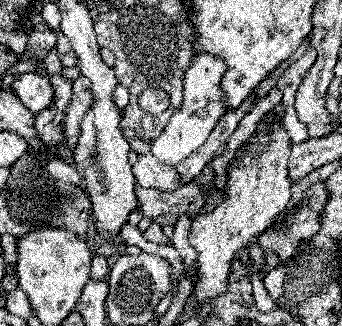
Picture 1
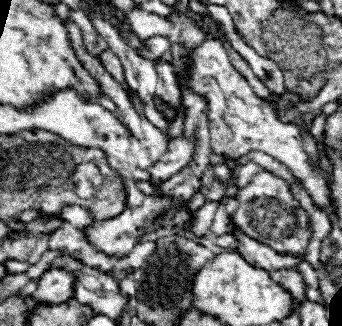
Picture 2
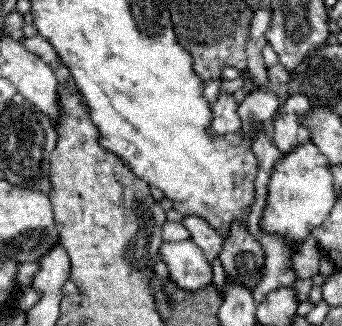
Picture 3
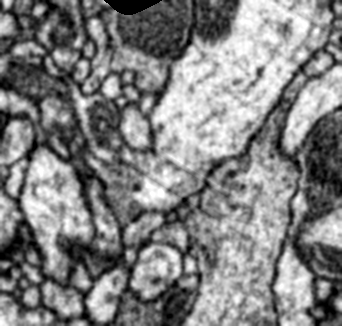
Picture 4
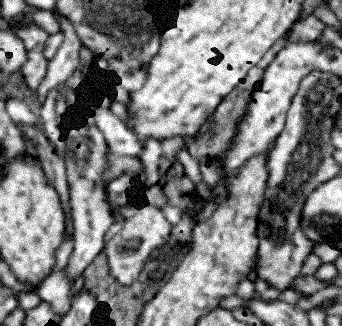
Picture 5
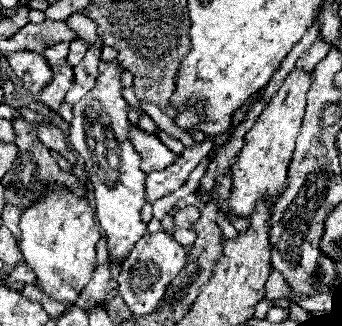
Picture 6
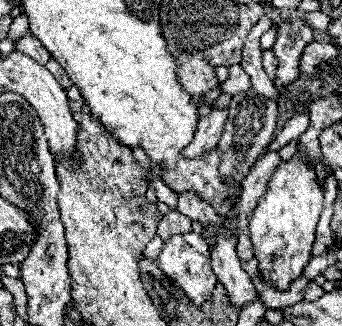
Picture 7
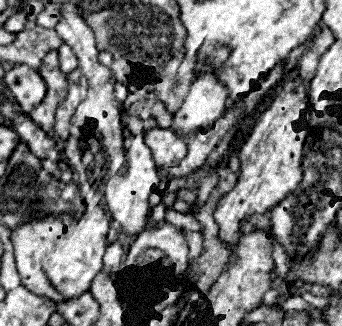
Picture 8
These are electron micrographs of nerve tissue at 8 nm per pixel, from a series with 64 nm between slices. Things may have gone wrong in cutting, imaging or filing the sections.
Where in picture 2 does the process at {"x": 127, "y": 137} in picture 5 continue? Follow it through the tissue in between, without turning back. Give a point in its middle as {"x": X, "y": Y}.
{"x": 178, "y": 152}

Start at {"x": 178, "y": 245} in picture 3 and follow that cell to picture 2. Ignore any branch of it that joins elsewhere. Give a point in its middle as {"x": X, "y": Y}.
{"x": 266, "y": 210}

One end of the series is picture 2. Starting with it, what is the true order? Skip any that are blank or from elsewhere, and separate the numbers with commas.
2, 1, 8, 6, 5, 7, 4, 3

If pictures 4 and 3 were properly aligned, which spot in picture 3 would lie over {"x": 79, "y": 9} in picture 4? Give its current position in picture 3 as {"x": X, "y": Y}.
{"x": 281, "y": 10}

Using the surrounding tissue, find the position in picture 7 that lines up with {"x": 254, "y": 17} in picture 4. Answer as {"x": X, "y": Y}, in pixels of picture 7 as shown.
{"x": 102, "y": 5}

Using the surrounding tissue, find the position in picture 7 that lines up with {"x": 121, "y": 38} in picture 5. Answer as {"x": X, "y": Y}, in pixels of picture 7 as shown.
{"x": 199, "y": 46}

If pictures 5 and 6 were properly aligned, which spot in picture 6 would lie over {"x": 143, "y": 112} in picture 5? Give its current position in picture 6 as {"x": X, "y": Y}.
{"x": 168, "y": 118}

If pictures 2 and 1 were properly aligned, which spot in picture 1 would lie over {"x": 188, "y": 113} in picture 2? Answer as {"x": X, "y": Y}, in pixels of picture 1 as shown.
{"x": 214, "y": 186}

